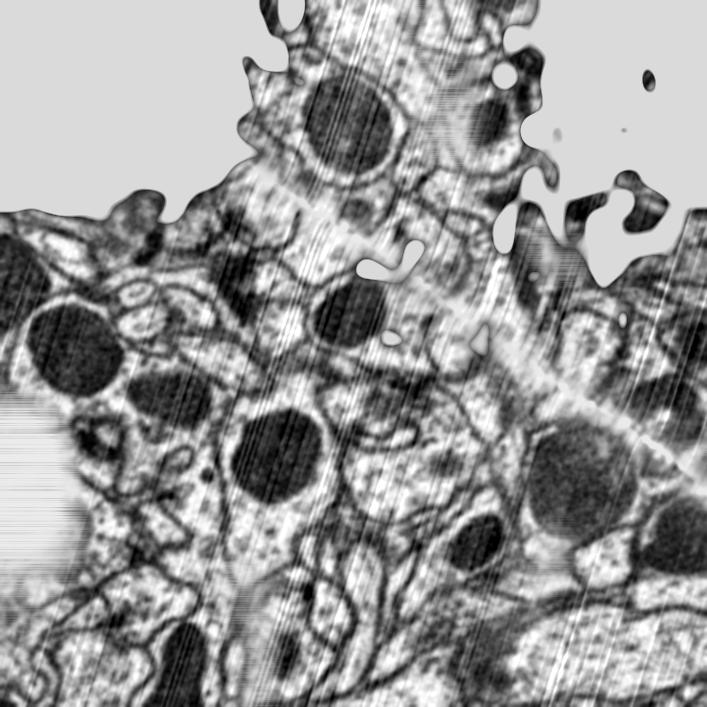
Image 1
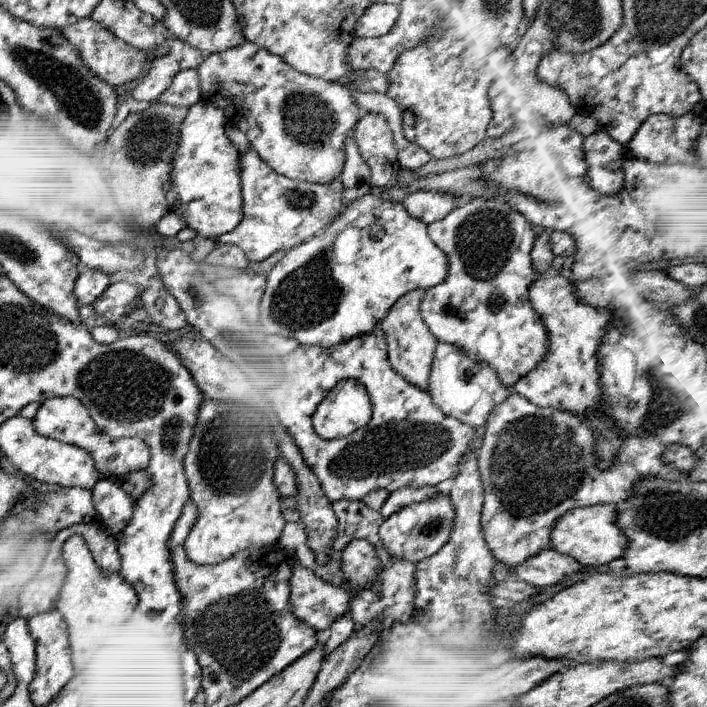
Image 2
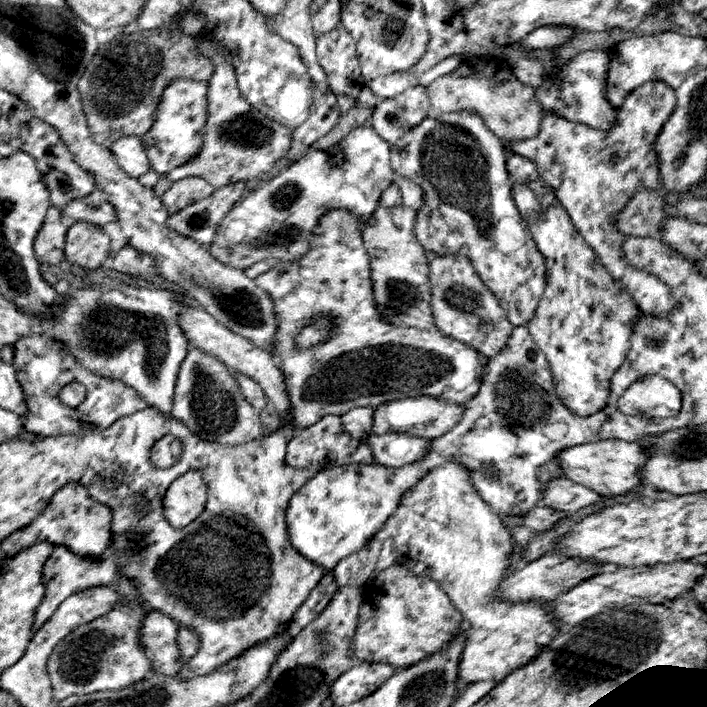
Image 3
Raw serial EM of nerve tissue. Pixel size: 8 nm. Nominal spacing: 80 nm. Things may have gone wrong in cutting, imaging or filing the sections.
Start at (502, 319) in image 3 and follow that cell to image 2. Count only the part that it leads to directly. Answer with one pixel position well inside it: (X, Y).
(467, 391)

